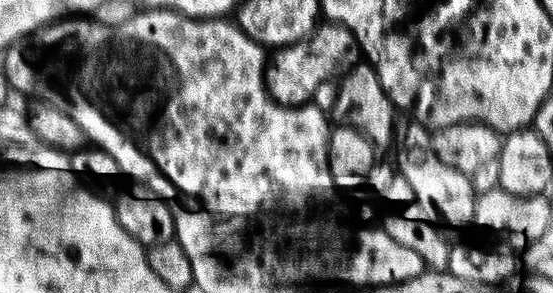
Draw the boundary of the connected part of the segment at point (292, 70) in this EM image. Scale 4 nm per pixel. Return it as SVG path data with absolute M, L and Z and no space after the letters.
M339 23L321 24L309 38L308 42L285 46L272 60L265 70L265 86L277 104L285 107L300 107L300 104L313 98L319 85L333 80L337 74L343 74L355 58L356 41L348 30Z

